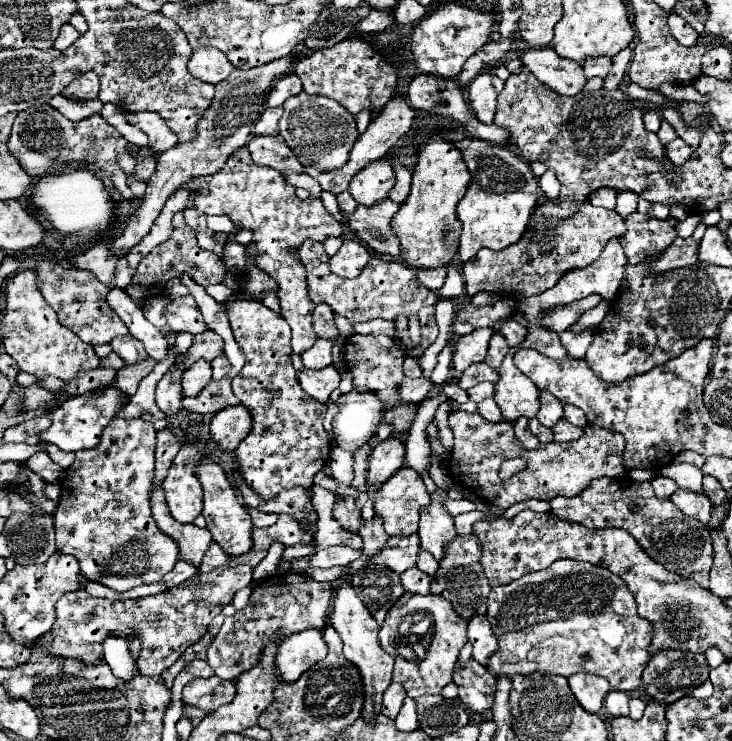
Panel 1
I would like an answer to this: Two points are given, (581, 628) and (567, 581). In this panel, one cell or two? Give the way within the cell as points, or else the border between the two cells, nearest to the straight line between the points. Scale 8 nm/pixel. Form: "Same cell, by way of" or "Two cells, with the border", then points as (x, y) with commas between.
Same cell, by way of (562, 606)

